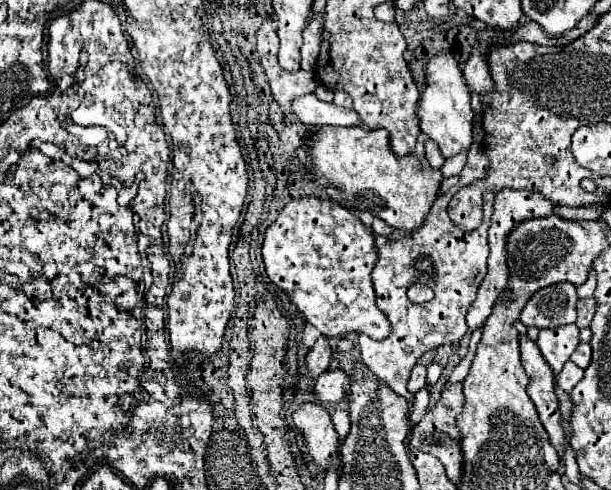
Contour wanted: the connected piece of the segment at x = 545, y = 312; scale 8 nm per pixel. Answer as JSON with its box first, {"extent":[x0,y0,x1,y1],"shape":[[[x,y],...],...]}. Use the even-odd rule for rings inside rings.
{"extent":[520,283,576,327],"shape":[[[554,283],[538,289],[520,313],[520,321],[530,327],[558,327],[576,321],[576,287],[572,283]]]}

